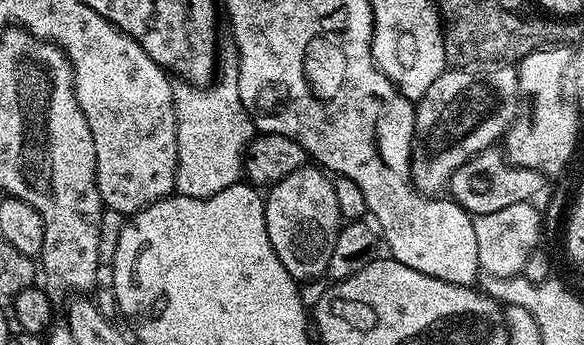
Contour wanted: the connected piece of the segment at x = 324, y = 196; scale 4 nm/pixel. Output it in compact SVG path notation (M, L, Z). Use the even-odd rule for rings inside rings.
M306 166L287 174L287 178L283 178L268 189L265 196L265 217L267 238L271 238L275 254L279 254L279 262L287 266L287 274L291 274L298 282L313 280L316 276L324 277L327 262L331 262L331 254L335 250L337 234L343 227L339 214L339 201L335 198L335 186L330 173L317 166Z

